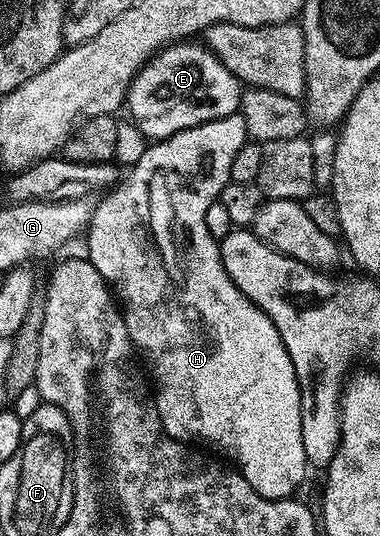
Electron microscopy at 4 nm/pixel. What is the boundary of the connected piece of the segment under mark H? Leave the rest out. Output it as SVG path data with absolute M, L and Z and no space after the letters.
M240 113L228 115L225 119L216 119L200 123L194 127L183 129L175 133L170 139L159 139L148 144L146 152L143 153L137 164L128 168L120 185L114 186L105 196L102 203L98 202L93 209L93 216L89 219L87 228L88 261L99 269L99 273L109 284L114 296L119 300L125 316L127 333L134 348L141 351L149 358L149 371L152 386L155 388L155 402L157 412L161 418L161 428L173 439L180 443L190 445L201 445L197 443L213 443L217 451L226 455L224 458L230 464L236 465L246 481L257 490L260 495L268 499L287 499L294 494L293 491L305 479L307 464L303 453L303 425L301 424L301 399L293 399L293 383L295 377L295 365L281 367L281 351L285 346L279 337L279 329L269 322L267 313L259 309L249 298L243 294L227 277L227 271L223 269L221 260L221 248L218 240L207 233L207 209L218 202L222 189L231 181L231 161L235 161L235 153L243 149L247 142L244 127L244 117Z

